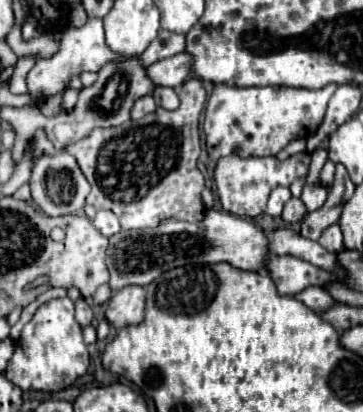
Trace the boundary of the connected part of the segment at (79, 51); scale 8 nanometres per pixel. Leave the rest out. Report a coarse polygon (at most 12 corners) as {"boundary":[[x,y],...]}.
{"boundary":[[101,20],[71,26],[59,52],[27,74],[33,100],[67,90],[73,76],[123,62],[105,44]]}

